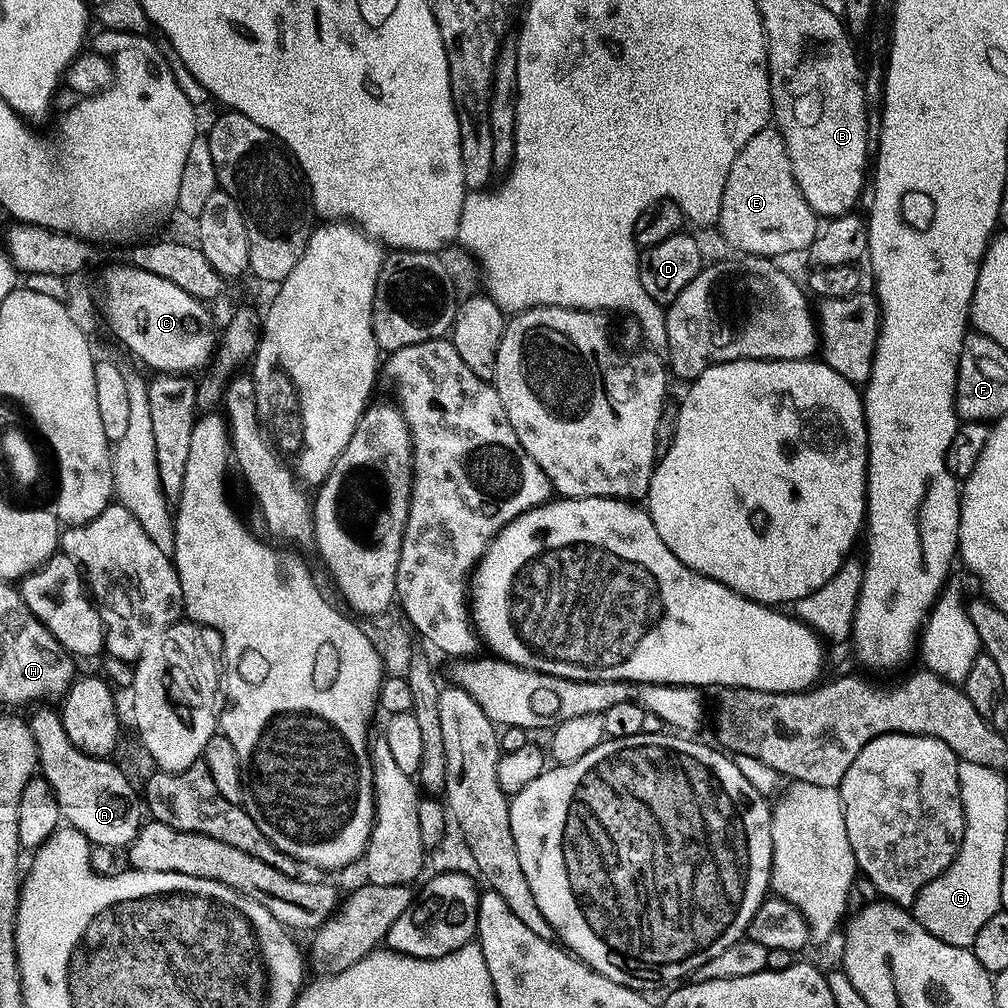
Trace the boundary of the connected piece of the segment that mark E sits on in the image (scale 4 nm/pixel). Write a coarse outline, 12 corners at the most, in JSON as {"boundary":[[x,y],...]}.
{"boundary":[[779,130],[737,158],[719,228],[745,256],[807,253],[818,217]]}

